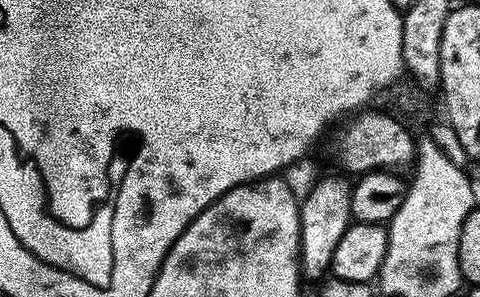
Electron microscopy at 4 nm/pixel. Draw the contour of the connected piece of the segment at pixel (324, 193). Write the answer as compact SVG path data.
M329 175L325 179L317 180L312 185L311 192L305 197L302 196L299 204L299 270L304 280L319 279L330 272L333 253L337 253L337 244L341 237L345 237L345 229L352 225L350 199L353 183L351 179L342 179L347 177L339 175Z

